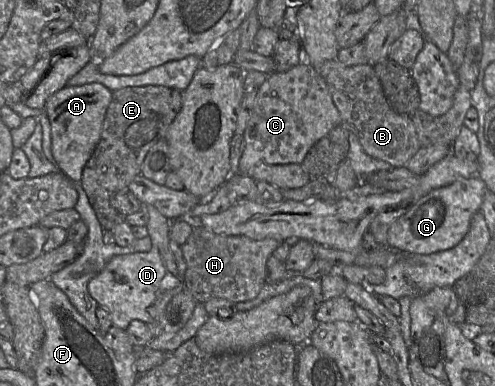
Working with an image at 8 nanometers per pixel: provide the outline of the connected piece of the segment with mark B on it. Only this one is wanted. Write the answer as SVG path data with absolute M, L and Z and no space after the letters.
M335 59L326 61L317 70L340 113L341 125L357 136L365 153L393 167L406 166L421 147L416 129L410 117L391 108L374 67L368 63L346 66Z

